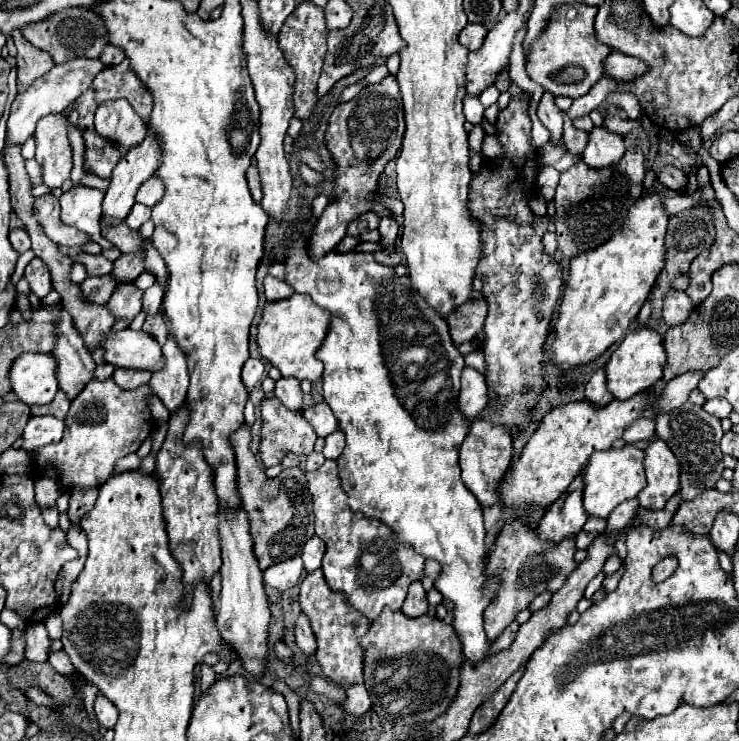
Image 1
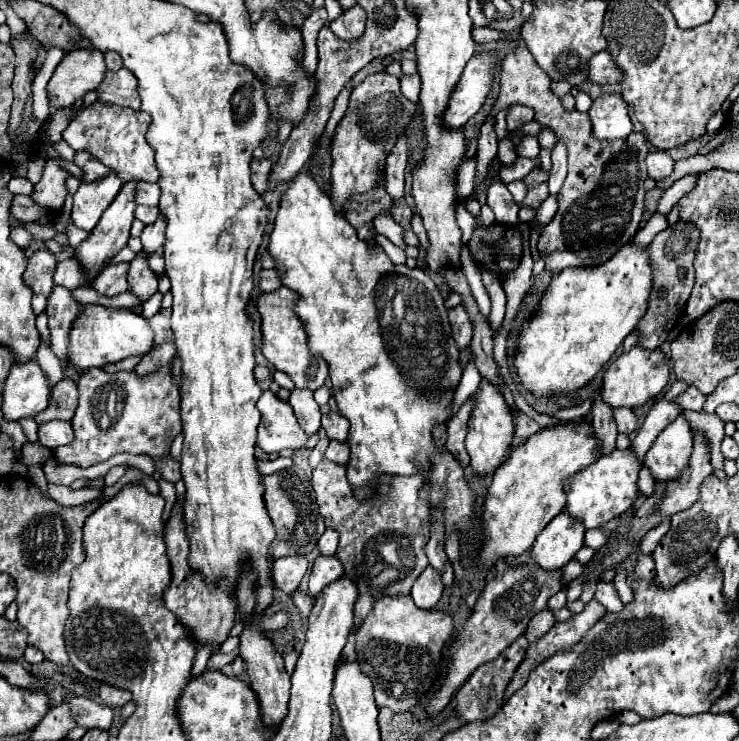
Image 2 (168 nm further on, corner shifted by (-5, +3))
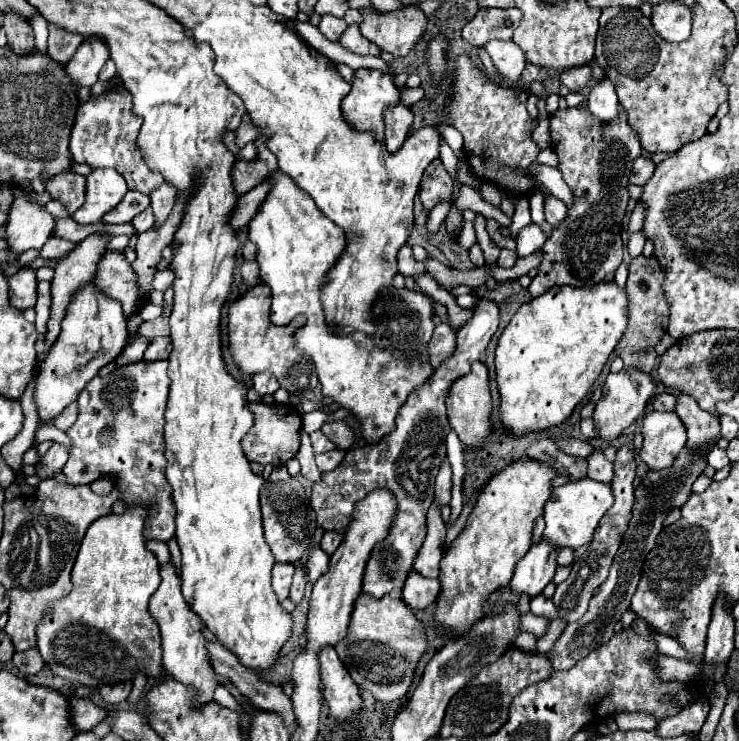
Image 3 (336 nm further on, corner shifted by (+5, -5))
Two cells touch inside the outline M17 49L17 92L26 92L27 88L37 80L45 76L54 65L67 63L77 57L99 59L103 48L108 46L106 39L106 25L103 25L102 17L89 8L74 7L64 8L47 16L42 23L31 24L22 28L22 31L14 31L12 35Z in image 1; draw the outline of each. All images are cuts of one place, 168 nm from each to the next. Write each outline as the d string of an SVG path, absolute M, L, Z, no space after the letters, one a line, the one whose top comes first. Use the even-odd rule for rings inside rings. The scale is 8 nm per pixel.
M74 7L64 8L63 11L55 12L47 16L42 23L31 24L30 27L22 28L21 34L33 44L33 46L49 52L54 65L67 63L77 57L99 59L103 48L108 46L106 39L106 25L103 25L102 17L89 8Z
M14 31L12 35L14 44L17 49L17 92L21 94L26 92L27 88L37 80L45 76L51 68L54 66L54 60L52 60L49 52L33 46L21 31Z

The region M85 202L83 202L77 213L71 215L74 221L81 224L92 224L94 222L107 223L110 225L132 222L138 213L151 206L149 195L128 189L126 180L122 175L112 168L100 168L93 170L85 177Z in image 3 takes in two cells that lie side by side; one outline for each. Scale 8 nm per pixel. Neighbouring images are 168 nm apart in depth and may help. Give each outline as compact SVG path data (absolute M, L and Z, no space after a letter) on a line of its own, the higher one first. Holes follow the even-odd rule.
M112 168L95 169L85 179L85 202L71 217L81 224L101 222L102 216L126 196L128 185Z
M128 190L122 201L118 202L118 205L115 205L109 213L102 216L101 223L116 225L132 222L138 213L142 213L142 210L149 206L151 206L149 195Z

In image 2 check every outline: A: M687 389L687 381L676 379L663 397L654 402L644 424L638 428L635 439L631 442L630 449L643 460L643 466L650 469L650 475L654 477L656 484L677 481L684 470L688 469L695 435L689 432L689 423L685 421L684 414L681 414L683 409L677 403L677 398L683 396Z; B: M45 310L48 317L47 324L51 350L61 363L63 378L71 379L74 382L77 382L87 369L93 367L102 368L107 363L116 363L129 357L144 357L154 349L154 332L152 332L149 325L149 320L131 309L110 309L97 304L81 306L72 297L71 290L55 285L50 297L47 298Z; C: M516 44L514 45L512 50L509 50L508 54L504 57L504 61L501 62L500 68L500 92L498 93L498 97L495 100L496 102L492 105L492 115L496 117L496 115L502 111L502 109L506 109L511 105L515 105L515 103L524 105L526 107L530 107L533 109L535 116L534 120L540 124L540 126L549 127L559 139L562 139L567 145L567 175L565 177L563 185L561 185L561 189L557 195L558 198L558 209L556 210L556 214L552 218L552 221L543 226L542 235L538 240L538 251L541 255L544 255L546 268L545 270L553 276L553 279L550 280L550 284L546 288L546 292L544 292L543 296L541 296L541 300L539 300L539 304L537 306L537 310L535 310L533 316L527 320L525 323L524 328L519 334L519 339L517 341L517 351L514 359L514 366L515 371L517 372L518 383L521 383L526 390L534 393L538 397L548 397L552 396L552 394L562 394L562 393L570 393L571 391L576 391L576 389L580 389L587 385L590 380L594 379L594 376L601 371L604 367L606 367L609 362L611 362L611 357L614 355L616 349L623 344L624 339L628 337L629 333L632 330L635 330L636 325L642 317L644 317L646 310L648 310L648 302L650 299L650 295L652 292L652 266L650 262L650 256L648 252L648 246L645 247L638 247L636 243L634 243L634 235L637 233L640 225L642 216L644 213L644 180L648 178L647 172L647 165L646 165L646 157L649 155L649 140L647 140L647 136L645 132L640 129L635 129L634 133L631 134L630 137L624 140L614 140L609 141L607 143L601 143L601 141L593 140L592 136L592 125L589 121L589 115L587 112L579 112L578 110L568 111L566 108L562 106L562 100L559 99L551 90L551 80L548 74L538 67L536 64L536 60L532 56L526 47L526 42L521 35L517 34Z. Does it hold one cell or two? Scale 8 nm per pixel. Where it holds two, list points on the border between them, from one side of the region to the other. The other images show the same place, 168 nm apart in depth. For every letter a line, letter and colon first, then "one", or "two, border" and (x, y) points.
A: two, border (680, 413), (655, 437), (645, 451), (643, 459)
B: two, border (83, 306), (72, 323), (67, 348), (67, 358), (82, 372)
C: two, border (633, 238), (622, 244), (602, 262), (589, 266), (567, 266), (553, 276)

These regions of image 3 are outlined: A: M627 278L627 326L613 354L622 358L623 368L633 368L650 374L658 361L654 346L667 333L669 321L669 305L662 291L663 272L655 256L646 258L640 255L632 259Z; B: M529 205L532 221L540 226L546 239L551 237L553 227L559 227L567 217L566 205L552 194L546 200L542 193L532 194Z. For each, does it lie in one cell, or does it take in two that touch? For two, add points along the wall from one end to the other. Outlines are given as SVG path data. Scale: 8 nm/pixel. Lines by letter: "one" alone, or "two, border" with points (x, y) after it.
A: one
B: two, border (545, 200), (543, 203), (543, 213), (546, 220), (553, 226)

